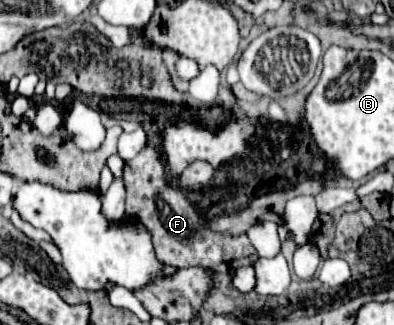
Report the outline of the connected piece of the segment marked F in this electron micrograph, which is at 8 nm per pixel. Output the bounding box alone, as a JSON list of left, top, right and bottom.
[124,147,258,273]

